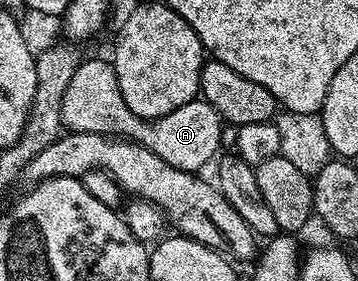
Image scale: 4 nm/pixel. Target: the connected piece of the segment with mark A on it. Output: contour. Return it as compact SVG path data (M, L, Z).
M87 57L81 61L66 88L66 96L62 96L60 125L65 131L74 134L107 134L120 140L136 142L139 146L150 148L150 152L166 160L166 164L189 172L203 171L203 166L221 153L220 137L226 129L220 113L203 100L182 104L182 108L174 108L174 112L166 112L166 116L161 118L149 120L134 116L134 112L130 112L130 107L126 105L126 100L122 100L122 88L118 88L116 69L107 57Z

